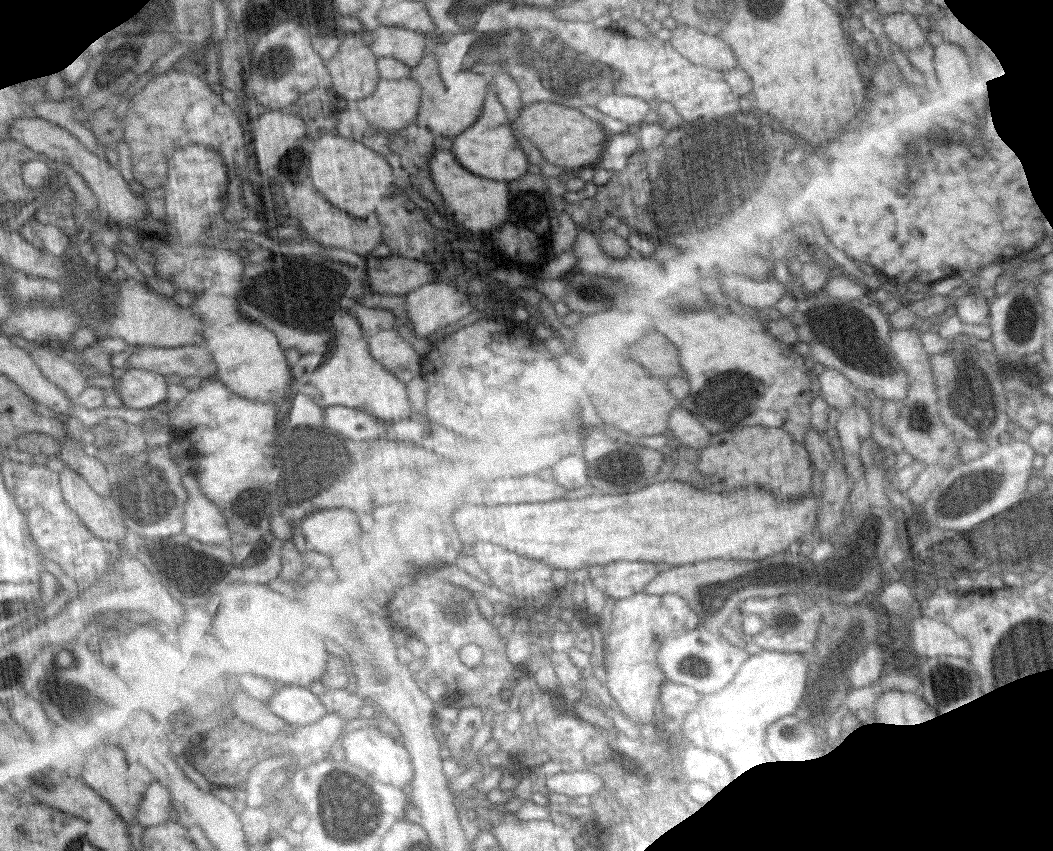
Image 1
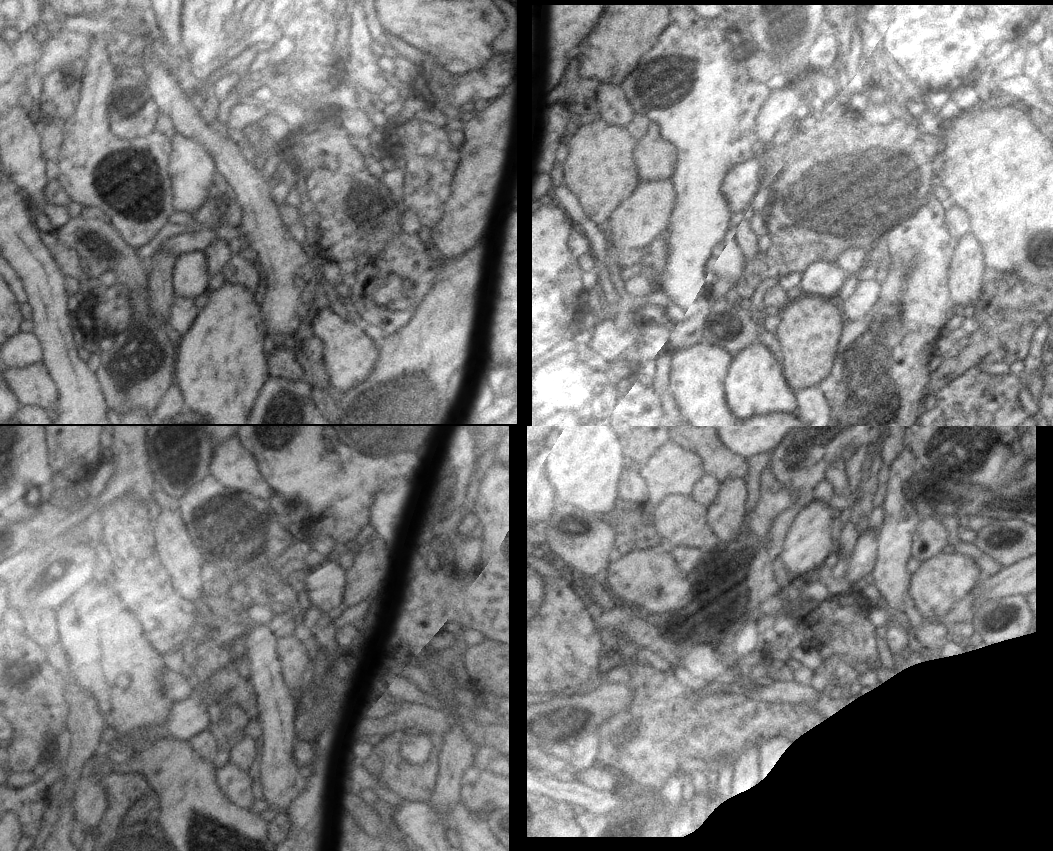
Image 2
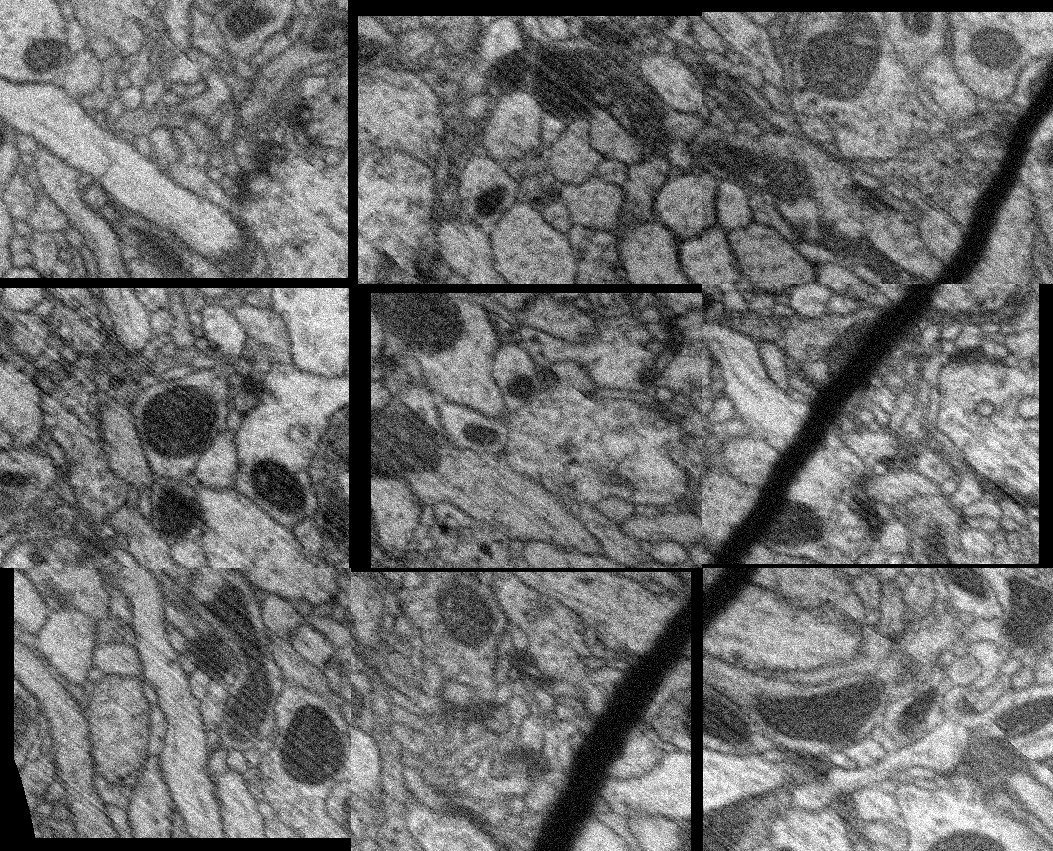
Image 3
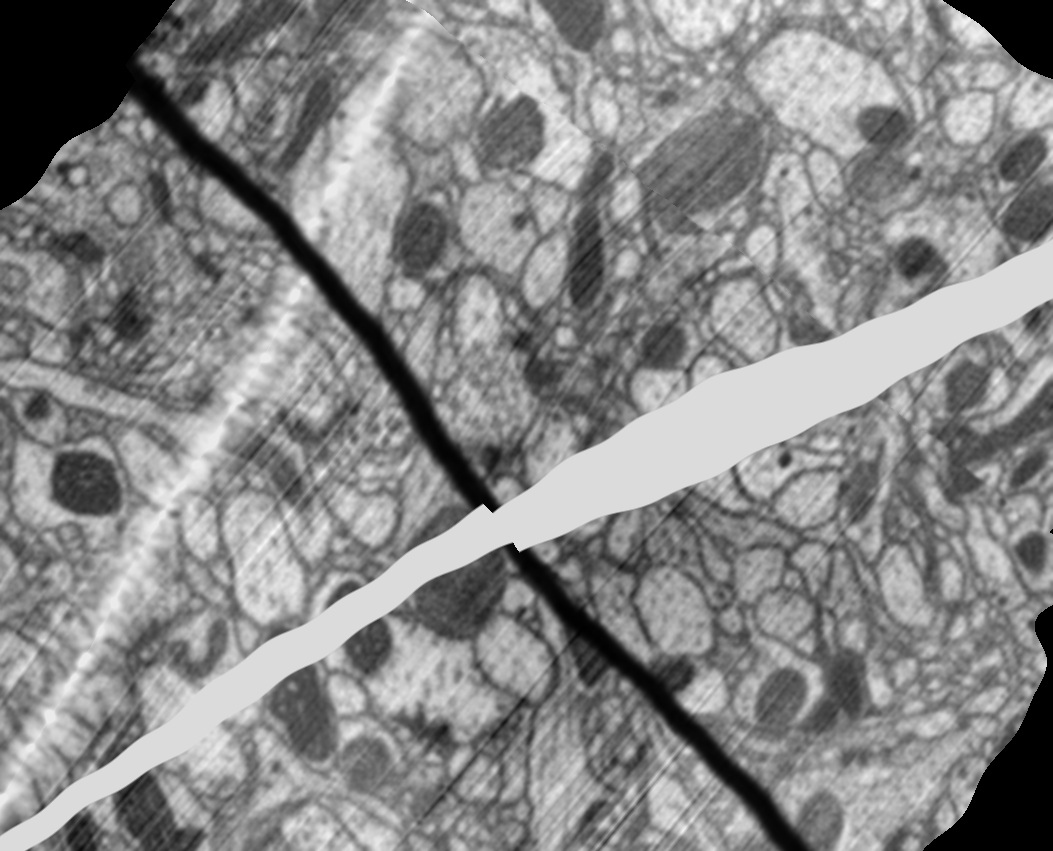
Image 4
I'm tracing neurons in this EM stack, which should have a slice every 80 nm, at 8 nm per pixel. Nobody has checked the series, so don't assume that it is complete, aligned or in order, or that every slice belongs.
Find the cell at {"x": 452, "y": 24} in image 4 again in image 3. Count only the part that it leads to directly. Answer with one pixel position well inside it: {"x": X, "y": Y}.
{"x": 813, "y": 506}

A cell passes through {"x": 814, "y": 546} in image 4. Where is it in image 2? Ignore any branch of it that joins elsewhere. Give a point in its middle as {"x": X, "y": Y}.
{"x": 725, "y": 517}

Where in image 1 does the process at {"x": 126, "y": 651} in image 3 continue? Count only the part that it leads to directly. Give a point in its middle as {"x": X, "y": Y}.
{"x": 155, "y": 807}

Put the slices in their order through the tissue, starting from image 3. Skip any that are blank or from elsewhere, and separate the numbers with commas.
3, 2, 1, 4

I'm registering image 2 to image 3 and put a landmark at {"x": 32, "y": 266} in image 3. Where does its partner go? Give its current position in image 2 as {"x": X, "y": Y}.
{"x": 203, "y": 728}

